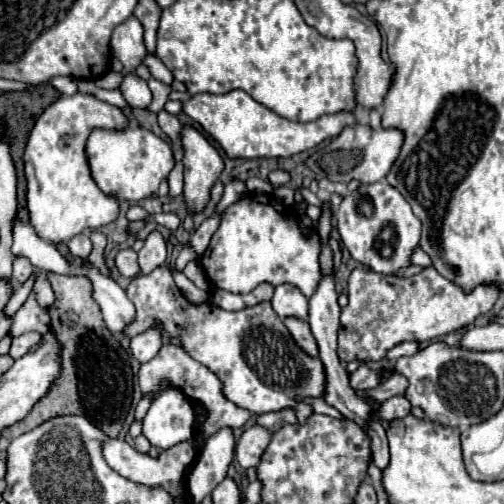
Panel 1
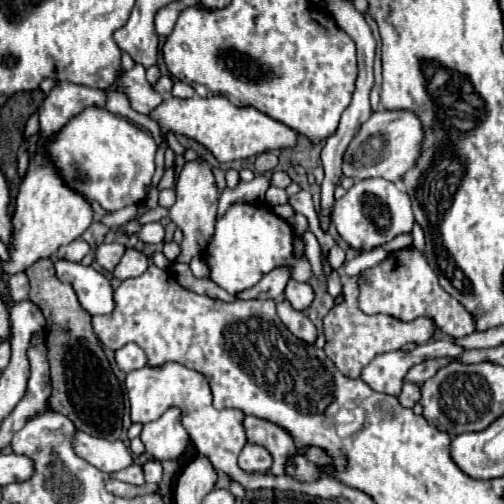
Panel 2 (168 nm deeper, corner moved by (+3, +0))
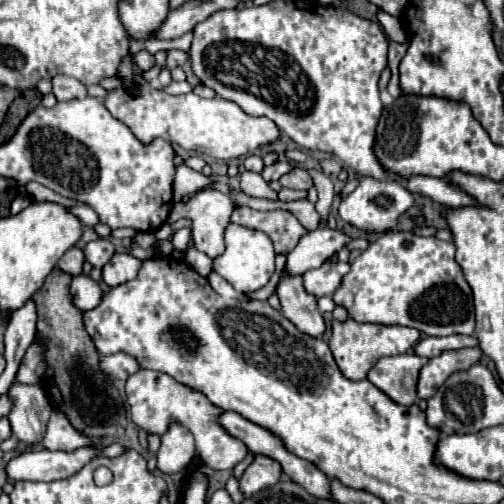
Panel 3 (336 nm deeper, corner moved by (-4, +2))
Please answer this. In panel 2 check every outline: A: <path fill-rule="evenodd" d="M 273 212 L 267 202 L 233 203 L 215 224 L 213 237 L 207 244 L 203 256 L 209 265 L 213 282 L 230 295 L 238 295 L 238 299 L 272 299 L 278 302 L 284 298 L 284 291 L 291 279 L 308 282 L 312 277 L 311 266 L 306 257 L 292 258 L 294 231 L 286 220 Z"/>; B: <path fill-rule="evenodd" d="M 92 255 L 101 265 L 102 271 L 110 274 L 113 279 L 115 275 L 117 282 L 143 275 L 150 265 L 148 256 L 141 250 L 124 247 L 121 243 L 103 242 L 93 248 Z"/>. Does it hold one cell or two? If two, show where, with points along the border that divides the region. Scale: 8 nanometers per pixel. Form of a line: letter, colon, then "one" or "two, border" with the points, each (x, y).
A: two, border (292, 278), (291, 269), (286, 264), (275, 266), (254, 284), (237, 294)
B: two, border (126, 247), (118, 260), (110, 273)

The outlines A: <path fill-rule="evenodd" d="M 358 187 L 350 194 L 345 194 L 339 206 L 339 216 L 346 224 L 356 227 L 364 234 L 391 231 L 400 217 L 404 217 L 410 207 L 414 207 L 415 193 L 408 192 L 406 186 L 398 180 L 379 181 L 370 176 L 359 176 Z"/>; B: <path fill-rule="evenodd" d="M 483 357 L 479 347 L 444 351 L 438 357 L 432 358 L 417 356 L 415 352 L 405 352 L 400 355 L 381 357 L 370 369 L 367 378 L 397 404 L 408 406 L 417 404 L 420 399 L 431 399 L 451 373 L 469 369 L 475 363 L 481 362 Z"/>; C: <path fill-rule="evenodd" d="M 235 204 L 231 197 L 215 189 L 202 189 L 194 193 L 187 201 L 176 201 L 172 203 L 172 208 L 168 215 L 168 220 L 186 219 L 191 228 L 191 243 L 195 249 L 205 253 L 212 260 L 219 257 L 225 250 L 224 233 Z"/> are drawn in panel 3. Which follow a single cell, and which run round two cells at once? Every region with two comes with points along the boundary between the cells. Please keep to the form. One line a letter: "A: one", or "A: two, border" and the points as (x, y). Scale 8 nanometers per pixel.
A: one
B: two, border (429, 358), (421, 367), (416, 380), (415, 393), (418, 400)
C: one

